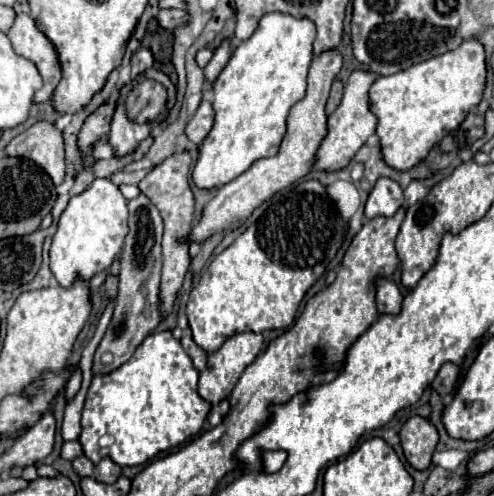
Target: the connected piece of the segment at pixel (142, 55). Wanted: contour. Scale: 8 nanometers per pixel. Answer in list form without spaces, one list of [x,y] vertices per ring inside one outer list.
[[[139,48],[131,56],[131,78],[137,78],[141,72],[145,72],[149,66],[153,66],[153,54],[147,48]]]

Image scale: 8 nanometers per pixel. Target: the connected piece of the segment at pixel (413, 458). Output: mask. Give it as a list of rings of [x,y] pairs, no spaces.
[[[413,416],[403,424],[399,438],[401,438],[401,446],[407,462],[417,470],[429,468],[431,456],[439,442],[437,428],[427,418]]]

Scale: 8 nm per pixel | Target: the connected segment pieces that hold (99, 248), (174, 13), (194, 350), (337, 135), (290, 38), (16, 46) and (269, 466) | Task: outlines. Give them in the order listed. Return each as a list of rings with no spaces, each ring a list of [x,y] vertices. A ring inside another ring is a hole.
[[[95,178],[91,186],[73,196],[63,210],[51,242],[51,272],[55,280],[69,288],[75,278],[91,280],[101,270],[109,268],[121,252],[127,236],[127,200],[109,178]]]
[[[159,10],[159,14],[157,14],[159,26],[167,28],[167,30],[173,30],[175,26],[185,24],[185,20],[187,20],[187,12],[183,12],[183,10]]]
[[[191,344],[191,346],[187,348],[187,354],[191,356],[191,360],[193,360],[193,364],[195,364],[197,370],[205,370],[205,364],[207,364],[207,352],[205,352],[203,348],[199,348],[197,344]]]
[[[353,70],[353,74],[349,76],[349,80],[345,84],[345,94],[341,98],[341,104],[329,116],[329,134],[325,136],[321,148],[317,150],[315,168],[319,168],[319,170],[339,170],[339,168],[347,166],[351,162],[351,158],[357,154],[357,150],[367,142],[367,138],[371,134],[375,134],[377,118],[369,110],[369,102],[367,102],[367,92],[369,92],[371,84],[375,82],[375,78],[377,76],[373,72]]]
[[[271,12],[261,18],[259,28],[253,32],[249,40],[237,44],[237,48],[231,54],[231,60],[227,62],[219,78],[213,82],[215,124],[207,134],[207,138],[203,140],[203,144],[199,146],[199,158],[191,172],[191,180],[197,188],[203,190],[221,188],[223,184],[241,176],[255,160],[277,154],[279,144],[285,136],[287,114],[291,106],[305,96],[305,78],[309,64],[313,60],[313,40],[315,40],[315,24],[311,20],[293,18],[281,12]]]
[[[17,14],[15,24],[9,28],[7,38],[13,44],[13,50],[35,62],[39,74],[43,76],[43,88],[35,92],[35,102],[47,102],[55,90],[55,86],[61,80],[61,66],[57,62],[57,50],[47,40],[45,34],[41,34],[29,14]]]
[[[277,450],[277,452],[265,452],[263,454],[263,468],[265,468],[265,472],[277,472],[283,466],[285,458],[287,458],[287,454],[281,452],[281,450]]]

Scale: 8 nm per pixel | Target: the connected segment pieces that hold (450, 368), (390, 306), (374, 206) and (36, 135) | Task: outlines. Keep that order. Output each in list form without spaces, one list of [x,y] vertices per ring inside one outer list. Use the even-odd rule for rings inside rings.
[[[447,362],[447,364],[443,364],[443,368],[439,370],[439,374],[437,374],[437,378],[433,380],[433,390],[441,396],[441,398],[445,398],[445,396],[449,396],[451,392],[453,392],[453,386],[455,386],[455,382],[457,382],[457,376],[459,376],[459,368],[455,366],[455,364],[451,364],[451,362]]]
[[[375,278],[375,304],[381,314],[397,314],[401,310],[403,296],[393,280]]]
[[[379,178],[373,190],[369,192],[369,200],[365,204],[365,216],[375,218],[375,216],[393,216],[401,206],[405,206],[403,190],[397,182],[389,178]]]
[[[37,122],[23,134],[15,136],[3,150],[5,156],[27,158],[43,168],[55,186],[65,178],[65,150],[61,132],[49,122]]]

